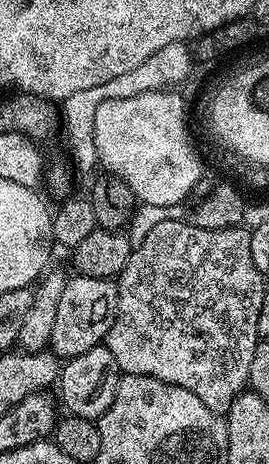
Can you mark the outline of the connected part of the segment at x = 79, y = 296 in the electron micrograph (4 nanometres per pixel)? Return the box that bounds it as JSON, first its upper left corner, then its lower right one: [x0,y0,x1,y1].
[51,274,118,361]

